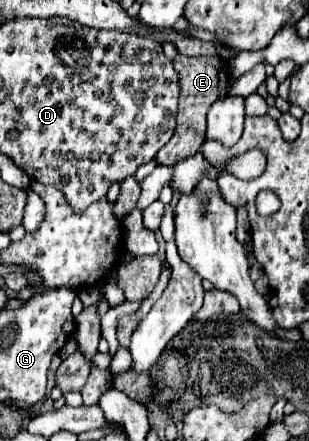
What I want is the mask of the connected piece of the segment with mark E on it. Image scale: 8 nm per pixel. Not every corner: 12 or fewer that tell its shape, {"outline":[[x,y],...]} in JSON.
{"outline":[[219,55],[175,57],[179,111],[155,155],[175,165],[205,143],[205,115],[227,95]]}

